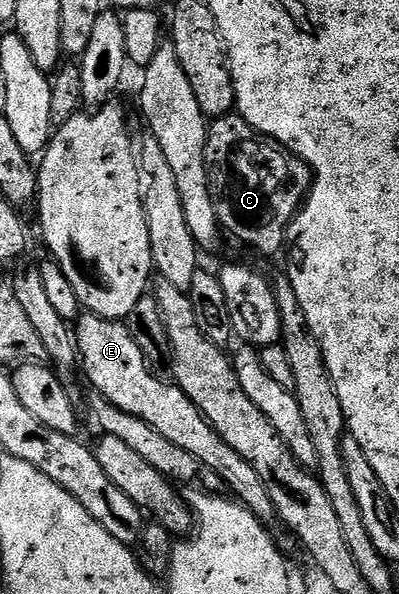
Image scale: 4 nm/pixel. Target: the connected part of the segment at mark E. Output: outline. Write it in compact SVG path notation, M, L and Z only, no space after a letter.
M85 312L75 322L74 328L82 373L88 376L89 383L96 388L99 396L122 411L150 423L154 431L172 440L176 446L190 451L190 455L201 461L205 469L214 471L220 477L227 492L245 505L258 520L265 523L277 520L274 499L270 499L270 491L266 483L262 483L262 475L258 475L258 471L254 471L254 467L250 467L250 463L246 463L246 459L242 459L242 455L238 455L238 451L234 451L226 439L218 436L216 428L200 414L196 404L175 383L164 382L152 374L153 366L144 357L123 320L111 321L109 317Z

